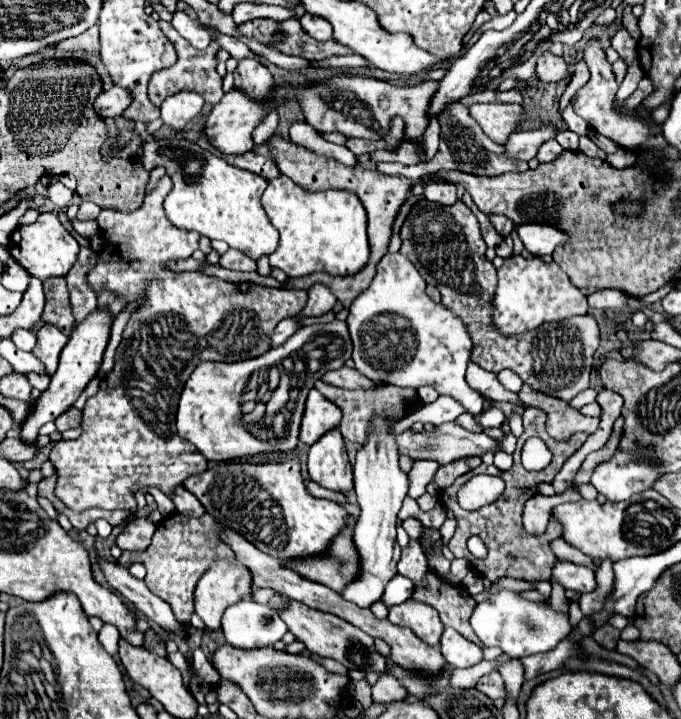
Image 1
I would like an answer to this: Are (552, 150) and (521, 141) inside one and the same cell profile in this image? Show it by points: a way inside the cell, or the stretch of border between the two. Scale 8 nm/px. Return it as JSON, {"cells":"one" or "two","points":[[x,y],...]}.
{"cells":"two","points":[[536,157],[537,153],[539,152],[539,149],[542,147],[542,144],[548,143],[550,140],[556,139]]}

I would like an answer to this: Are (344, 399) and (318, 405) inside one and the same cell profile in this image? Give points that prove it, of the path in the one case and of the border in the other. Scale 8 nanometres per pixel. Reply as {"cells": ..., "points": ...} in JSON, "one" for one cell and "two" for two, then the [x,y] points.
{"cells":"two","points":[[315,387],[318,392],[321,392],[342,411],[343,416],[339,429]]}

